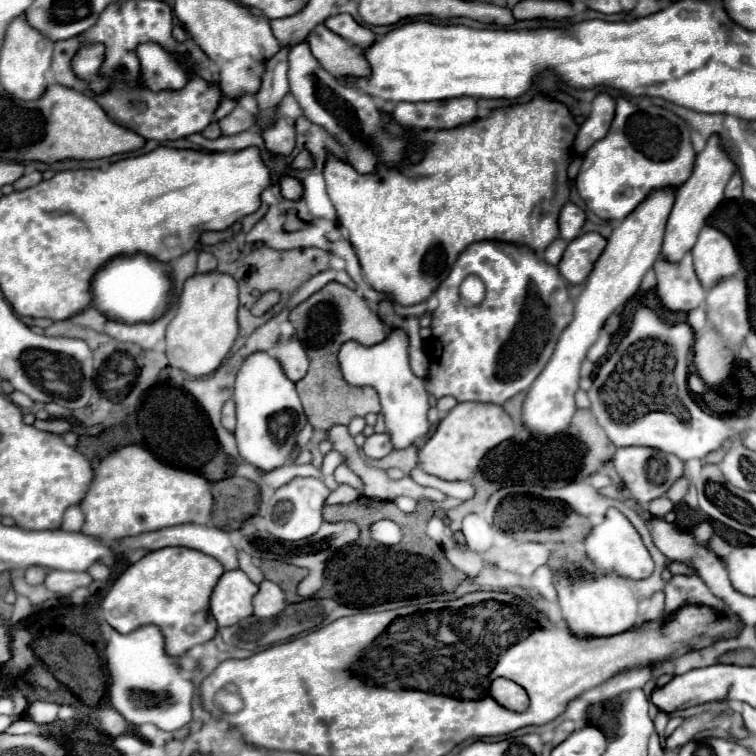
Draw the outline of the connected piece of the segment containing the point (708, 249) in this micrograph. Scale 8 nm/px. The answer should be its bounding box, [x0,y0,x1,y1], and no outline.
[690,226,742,288]

